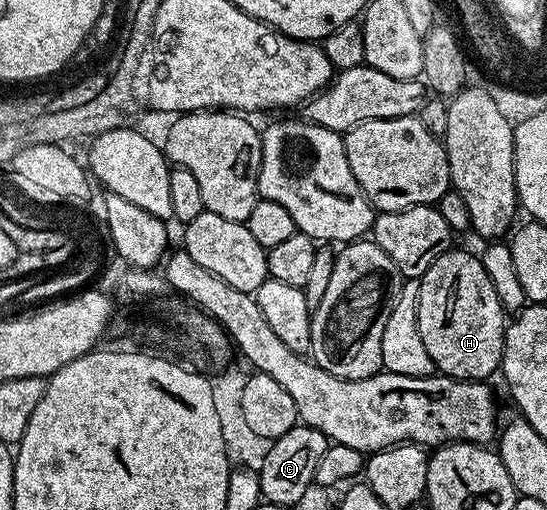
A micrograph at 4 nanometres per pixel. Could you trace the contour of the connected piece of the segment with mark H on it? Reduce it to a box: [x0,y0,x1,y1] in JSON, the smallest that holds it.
[418,249,507,381]

